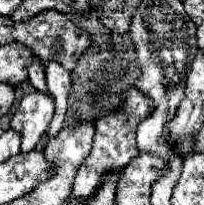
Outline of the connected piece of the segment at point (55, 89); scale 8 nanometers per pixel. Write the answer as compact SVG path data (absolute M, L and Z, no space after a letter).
M47 62L45 74L47 74L47 88L49 88L51 96L55 98L55 116L51 120L51 126L47 130L47 140L45 140L45 142L49 142L59 134L59 130L63 128L63 122L65 122L67 94L71 88L71 74L67 74L63 70L63 66L59 66L55 62Z

